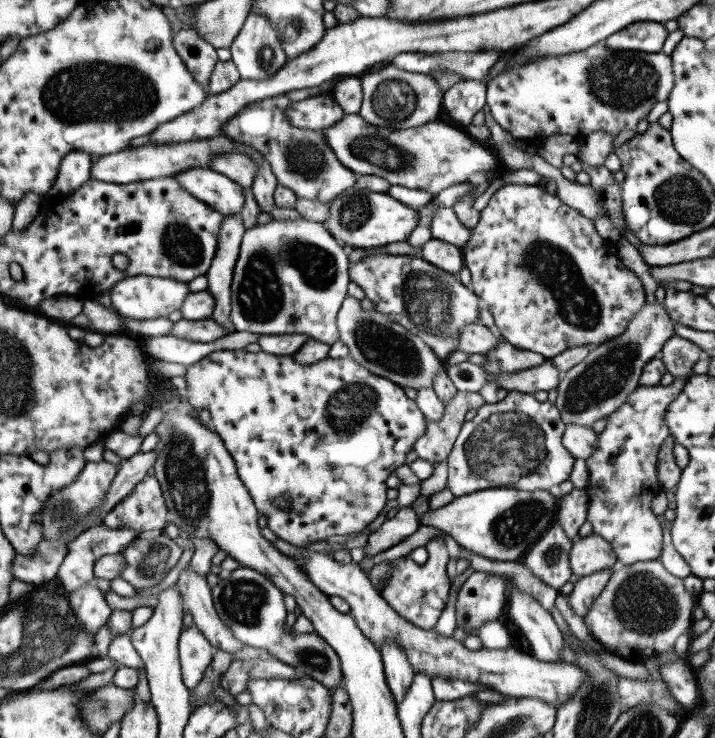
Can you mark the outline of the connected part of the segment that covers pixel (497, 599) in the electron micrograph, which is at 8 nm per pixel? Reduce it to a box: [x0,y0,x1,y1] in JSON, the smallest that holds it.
[455,571,506,632]

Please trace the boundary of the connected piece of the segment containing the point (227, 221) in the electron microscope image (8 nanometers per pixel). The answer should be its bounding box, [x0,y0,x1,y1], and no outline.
[204,213,245,334]

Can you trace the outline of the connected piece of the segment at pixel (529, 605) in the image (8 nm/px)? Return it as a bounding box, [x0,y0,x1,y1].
[507,587,563,662]

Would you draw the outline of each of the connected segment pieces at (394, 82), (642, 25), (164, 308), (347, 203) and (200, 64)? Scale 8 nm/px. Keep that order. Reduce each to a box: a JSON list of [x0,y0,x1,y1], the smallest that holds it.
[[358,62,444,130],[603,22,667,53],[109,275,189,320],[325,186,418,248],[172,29,217,90]]

